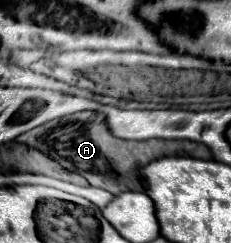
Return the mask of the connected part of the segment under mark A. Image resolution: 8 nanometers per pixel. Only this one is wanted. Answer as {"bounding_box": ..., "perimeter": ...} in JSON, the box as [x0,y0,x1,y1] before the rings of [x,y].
{"bounding_box":[18,110,212,194],"perimeter":[[[84,110],[78,114],[62,116],[56,120],[50,120],[42,126],[32,128],[30,132],[24,132],[18,142],[24,142],[44,154],[48,154],[52,160],[62,164],[66,170],[76,172],[84,176],[92,186],[98,186],[102,190],[108,190],[110,194],[122,194],[126,190],[136,190],[138,186],[128,186],[128,176],[130,182],[138,178],[140,168],[150,164],[156,158],[162,156],[194,156],[194,158],[212,158],[210,150],[206,144],[200,142],[188,142],[188,140],[148,140],[148,142],[130,142],[116,138],[108,124],[104,114]]]}

